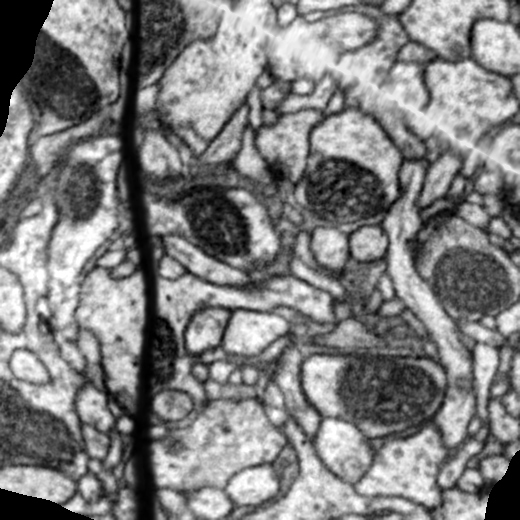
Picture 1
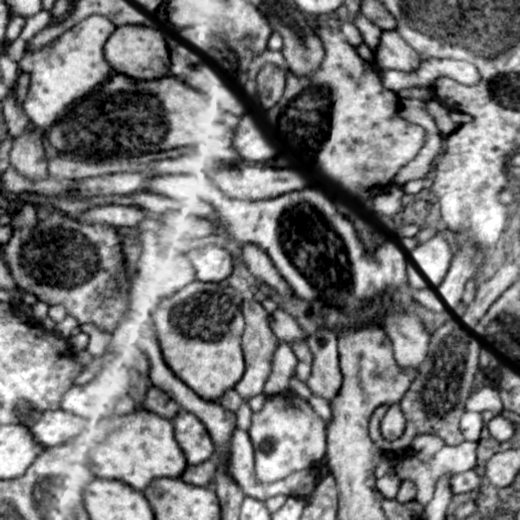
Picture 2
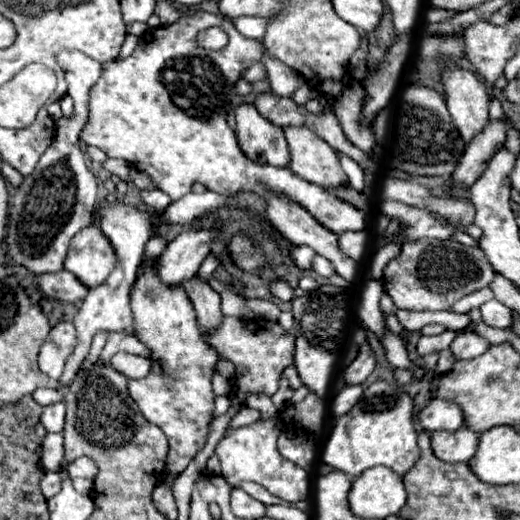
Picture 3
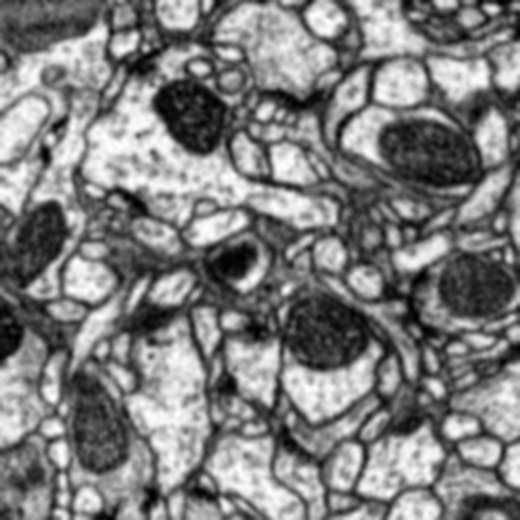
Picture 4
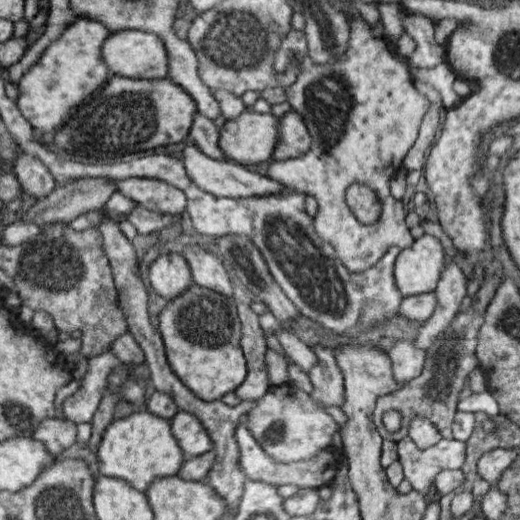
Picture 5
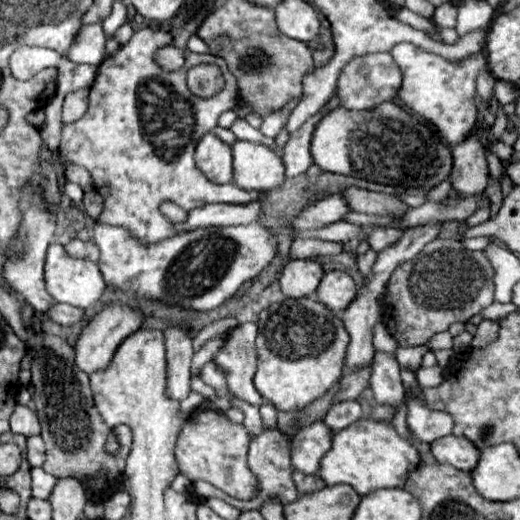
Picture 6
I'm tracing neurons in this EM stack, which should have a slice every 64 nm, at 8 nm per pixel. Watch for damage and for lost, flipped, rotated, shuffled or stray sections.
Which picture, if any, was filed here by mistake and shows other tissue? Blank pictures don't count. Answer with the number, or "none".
none

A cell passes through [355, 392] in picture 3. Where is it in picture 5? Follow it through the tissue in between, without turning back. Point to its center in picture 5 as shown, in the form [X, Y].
[159, 405]

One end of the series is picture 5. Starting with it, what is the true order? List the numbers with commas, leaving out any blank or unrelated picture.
5, 2, 6, 1, 4, 3

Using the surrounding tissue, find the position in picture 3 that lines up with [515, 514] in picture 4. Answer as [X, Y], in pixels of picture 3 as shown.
[484, 506]

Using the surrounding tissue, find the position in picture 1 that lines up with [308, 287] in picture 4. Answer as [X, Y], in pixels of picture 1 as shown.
[318, 224]

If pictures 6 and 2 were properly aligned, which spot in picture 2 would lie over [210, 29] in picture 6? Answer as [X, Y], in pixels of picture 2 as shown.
[261, 25]

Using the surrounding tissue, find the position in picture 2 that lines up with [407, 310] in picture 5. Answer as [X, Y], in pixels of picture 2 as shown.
[416, 304]

